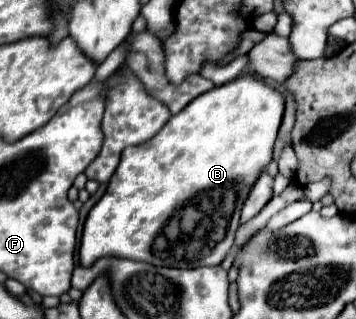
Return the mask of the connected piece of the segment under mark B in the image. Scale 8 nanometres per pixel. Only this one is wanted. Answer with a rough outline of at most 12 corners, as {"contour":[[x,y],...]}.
{"contour":[[240,75],[126,147],[80,263],[220,265],[284,95]]}

